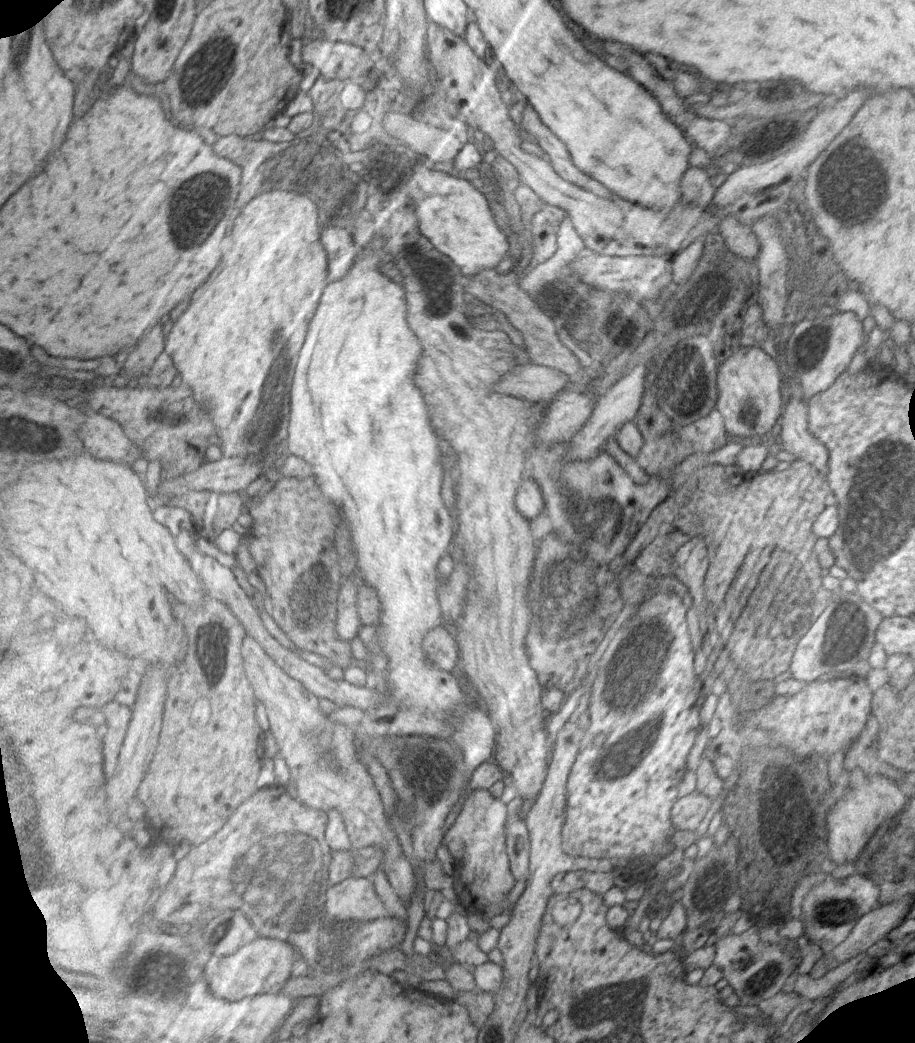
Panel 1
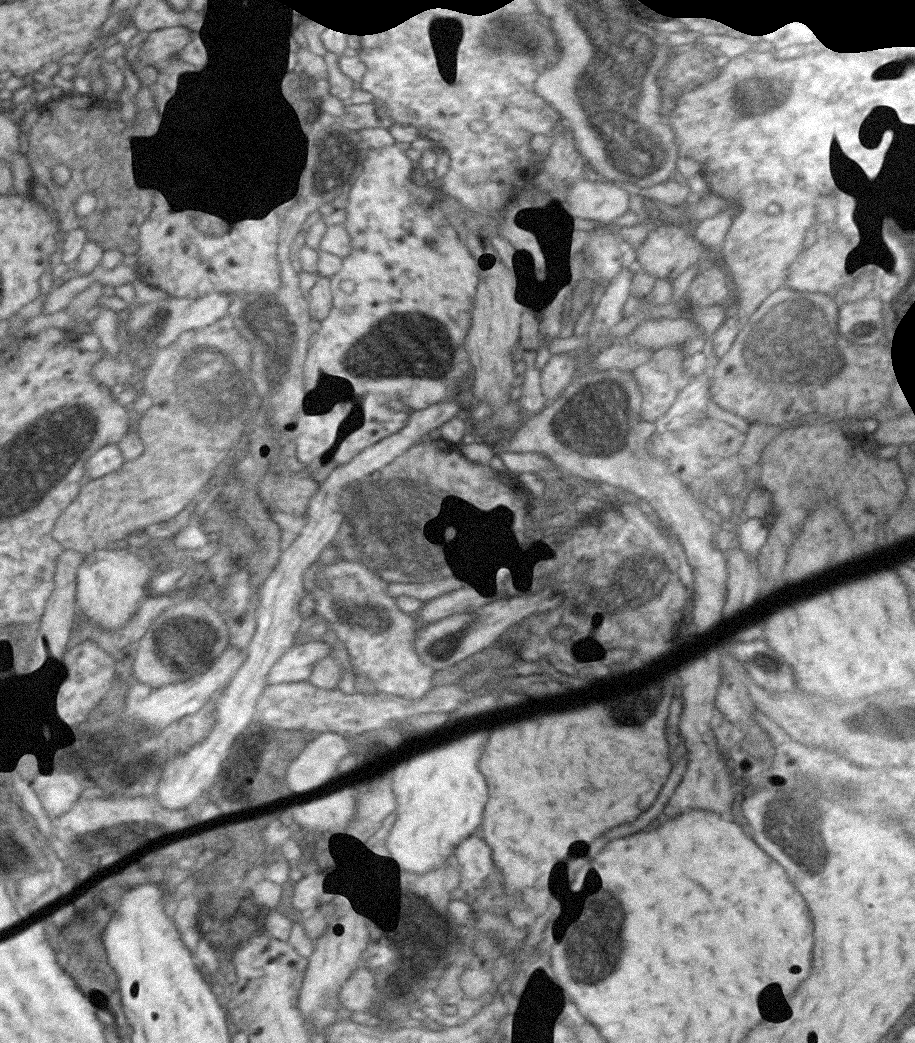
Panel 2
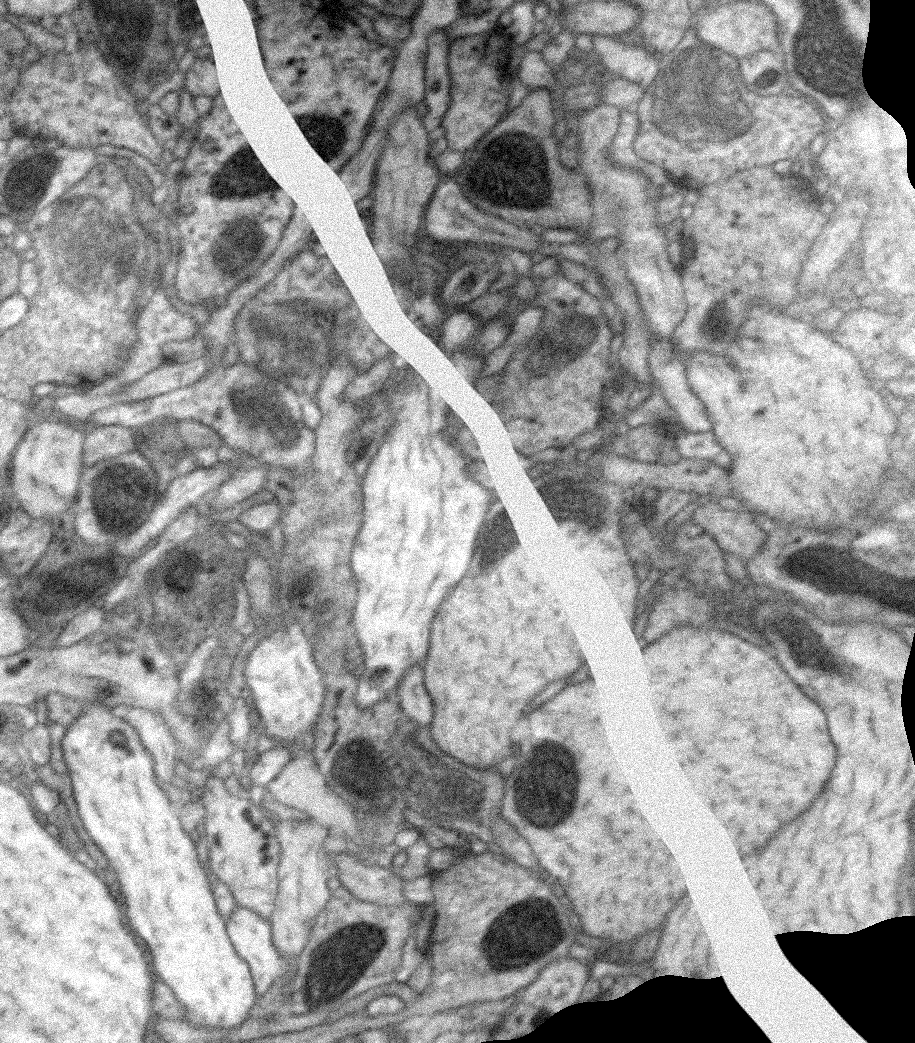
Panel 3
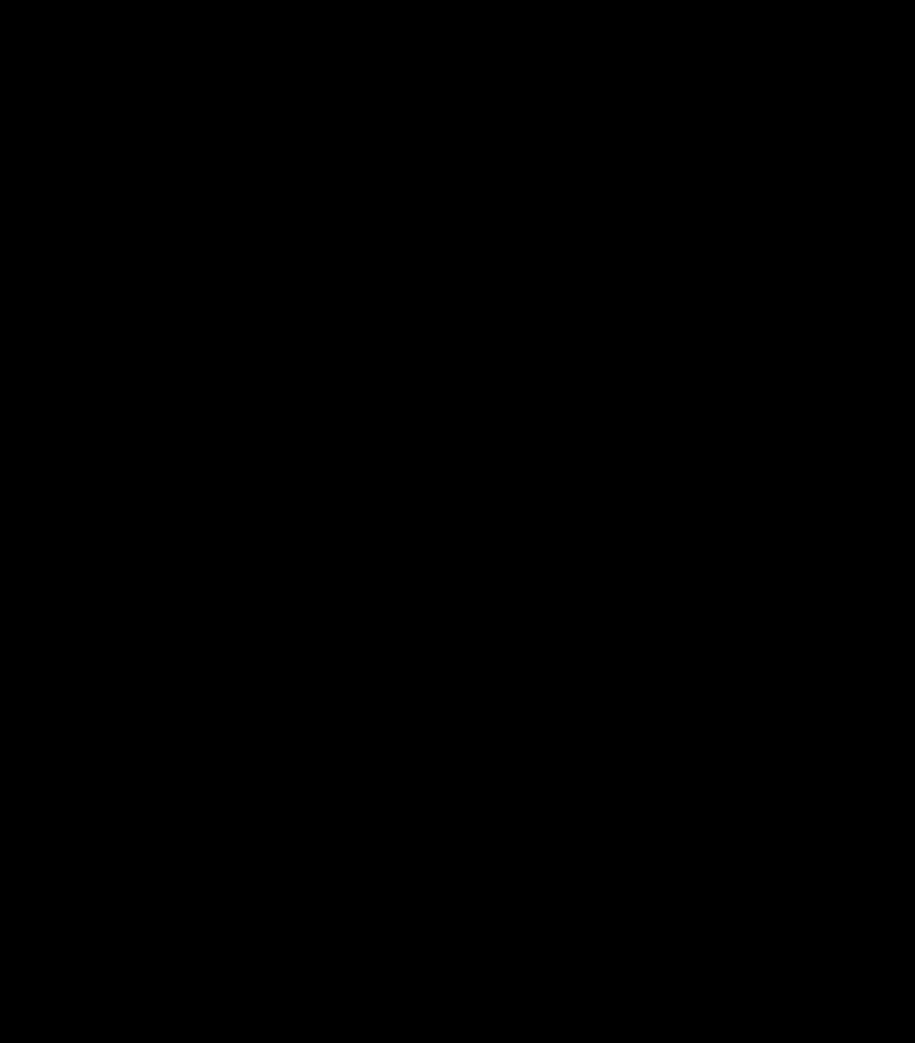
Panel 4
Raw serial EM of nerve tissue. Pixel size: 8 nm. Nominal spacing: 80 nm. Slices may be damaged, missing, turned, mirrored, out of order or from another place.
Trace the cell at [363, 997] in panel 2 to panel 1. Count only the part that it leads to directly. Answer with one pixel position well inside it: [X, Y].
[340, 60]

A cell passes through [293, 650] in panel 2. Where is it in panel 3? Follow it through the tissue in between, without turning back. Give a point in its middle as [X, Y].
[243, 485]

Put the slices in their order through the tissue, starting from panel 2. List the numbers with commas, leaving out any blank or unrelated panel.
2, 3, 1

